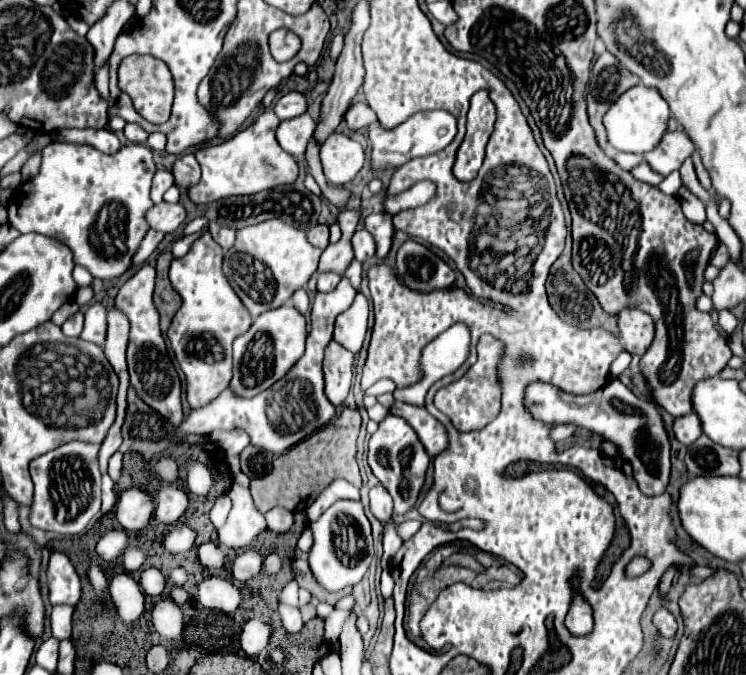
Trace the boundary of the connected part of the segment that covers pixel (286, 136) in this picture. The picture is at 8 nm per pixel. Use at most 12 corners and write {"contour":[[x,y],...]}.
{"contour":[[309,113],[281,121],[277,141],[301,159],[317,121]]}

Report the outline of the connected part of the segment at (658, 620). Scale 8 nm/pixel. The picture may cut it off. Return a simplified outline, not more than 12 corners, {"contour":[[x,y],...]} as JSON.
{"contour":[[665,607],[653,615],[661,637],[673,637],[677,621]]}

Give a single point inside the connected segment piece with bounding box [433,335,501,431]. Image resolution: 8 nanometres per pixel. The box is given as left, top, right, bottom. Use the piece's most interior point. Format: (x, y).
(473, 401)

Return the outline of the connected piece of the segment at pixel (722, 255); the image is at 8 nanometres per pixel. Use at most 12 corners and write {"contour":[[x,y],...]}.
{"contour":[[725,245],[715,249],[711,263],[719,269],[729,263]]}

